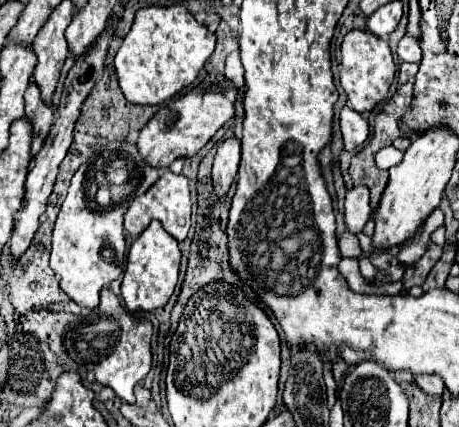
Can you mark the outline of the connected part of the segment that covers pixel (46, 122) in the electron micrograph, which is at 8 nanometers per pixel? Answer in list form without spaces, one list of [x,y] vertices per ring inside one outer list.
[[[35,81],[29,83],[27,93],[25,93],[25,115],[31,119],[31,125],[35,129],[35,139],[33,139],[33,145],[31,145],[31,151],[33,151],[33,157],[35,157],[39,153],[51,125],[53,125],[53,119],[55,119],[53,105],[45,103],[41,99],[41,91],[35,85]]]

